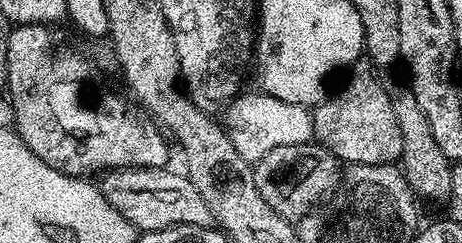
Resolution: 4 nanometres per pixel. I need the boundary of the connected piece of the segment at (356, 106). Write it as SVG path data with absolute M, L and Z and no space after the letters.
M369 61L355 62L349 71L346 87L339 94L331 93L312 110L314 138L346 164L388 166L402 157L402 137L400 124L396 121L394 99L373 72Z

